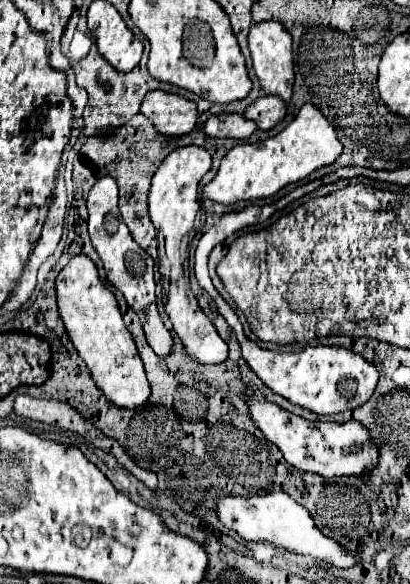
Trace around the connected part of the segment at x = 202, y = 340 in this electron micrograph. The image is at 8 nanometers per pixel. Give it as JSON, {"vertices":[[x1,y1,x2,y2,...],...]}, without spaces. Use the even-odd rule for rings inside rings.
{"vertices":[[198,145,178,147,172,153,168,153,166,159,156,169,152,177,152,185,150,185,150,195,148,195,148,213,150,213,150,221,156,227,158,263,160,263,160,273,162,273,162,285,166,291,164,307,174,325,176,335,180,337,184,345,186,355,198,361,200,365,222,363,228,357,228,345,216,333,206,313,198,307,198,301,188,281,190,241,202,229,196,225,198,225,200,215,204,213,202,201,198,197,198,183,210,167,212,167,212,157,204,147,198,147]]}

